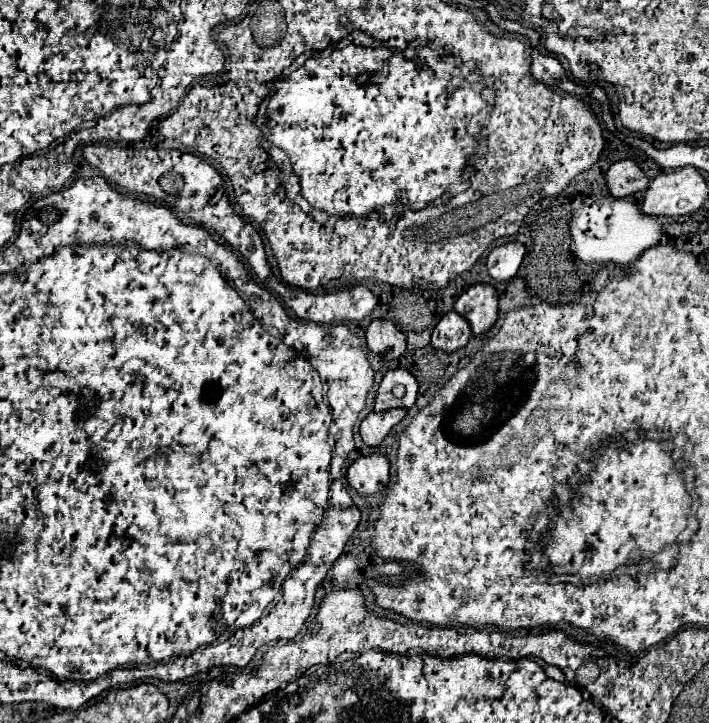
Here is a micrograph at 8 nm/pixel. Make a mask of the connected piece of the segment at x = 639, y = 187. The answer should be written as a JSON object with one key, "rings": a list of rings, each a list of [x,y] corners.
{"rings":[[[624,159],[624,161],[614,163],[608,169],[606,183],[608,183],[608,189],[614,197],[630,197],[630,195],[644,191],[650,181],[644,175],[644,171],[638,167],[636,161]]]}

